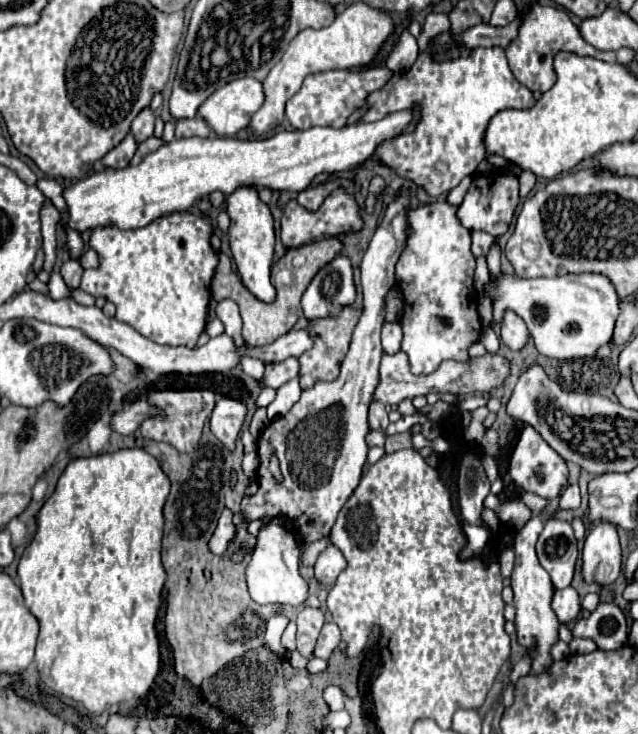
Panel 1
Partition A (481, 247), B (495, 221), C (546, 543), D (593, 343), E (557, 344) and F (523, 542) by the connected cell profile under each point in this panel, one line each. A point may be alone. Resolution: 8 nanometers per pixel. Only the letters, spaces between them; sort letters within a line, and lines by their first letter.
A
B
C
D E
F

